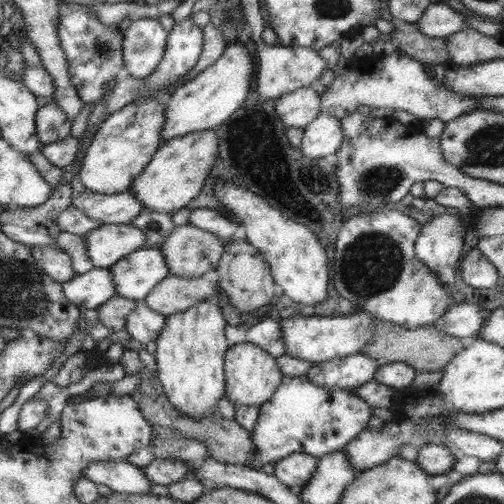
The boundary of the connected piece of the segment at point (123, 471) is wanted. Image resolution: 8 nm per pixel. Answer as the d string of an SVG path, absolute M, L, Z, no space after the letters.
M128 461L94 462L85 471L85 478L109 486L114 492L127 494L150 493L153 485L143 467Z

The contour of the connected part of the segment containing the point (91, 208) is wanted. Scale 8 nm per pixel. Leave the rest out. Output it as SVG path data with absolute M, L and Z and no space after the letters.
M130 188L116 194L85 190L72 200L71 204L86 213L88 217L103 224L127 224L144 209L144 205L136 199L134 191Z

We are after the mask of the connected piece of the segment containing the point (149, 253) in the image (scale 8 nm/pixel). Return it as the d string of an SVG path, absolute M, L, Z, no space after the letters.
M160 244L126 255L110 270L114 276L116 295L139 301L144 300L158 282L170 275Z

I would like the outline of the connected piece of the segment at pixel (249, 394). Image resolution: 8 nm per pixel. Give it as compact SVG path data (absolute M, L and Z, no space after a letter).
M245 342L228 347L224 356L226 371L226 398L234 406L246 405L263 408L266 401L272 398L276 388L282 384L284 373L276 361L276 357L264 351L254 343Z

